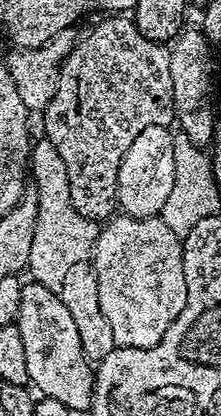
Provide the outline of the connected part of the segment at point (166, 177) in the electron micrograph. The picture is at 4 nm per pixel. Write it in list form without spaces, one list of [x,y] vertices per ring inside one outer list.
[[[150,127],[137,140],[122,160],[119,171],[119,199],[122,211],[139,219],[156,219],[169,202],[176,178],[173,151],[174,133],[168,127]]]

